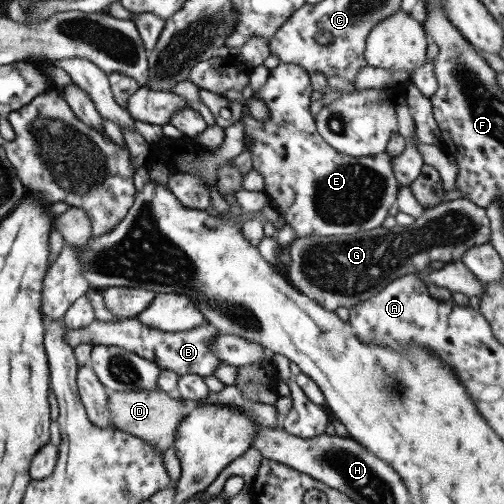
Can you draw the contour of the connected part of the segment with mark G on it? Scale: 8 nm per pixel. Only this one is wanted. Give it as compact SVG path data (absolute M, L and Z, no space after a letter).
M452 200L434 208L425 209L424 215L418 217L416 222L409 226L378 227L340 236L312 235L295 238L289 245L291 263L285 275L292 286L308 298L316 300L320 306L330 311L335 311L338 306L349 309L363 300L376 296L400 276L429 268L430 262L434 260L441 260L445 263L461 260L466 250L489 242L490 239L491 224L486 209L476 206L470 200Z

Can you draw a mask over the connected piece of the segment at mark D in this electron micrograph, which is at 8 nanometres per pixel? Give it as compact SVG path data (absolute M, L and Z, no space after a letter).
M160 389L128 392L110 391L107 396L107 405L112 426L138 438L143 438L162 453L173 446L176 429L183 419L184 410L186 410L184 399L180 400L173 393Z

